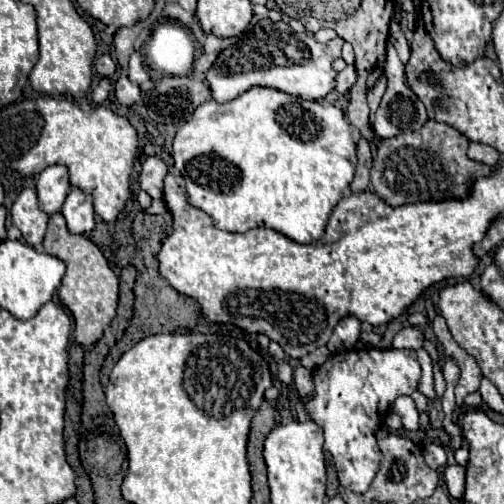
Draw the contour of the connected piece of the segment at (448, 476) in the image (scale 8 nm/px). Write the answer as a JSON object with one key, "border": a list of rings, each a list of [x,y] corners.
{"border":[[[459,464],[445,466],[445,484],[447,484],[449,494],[451,494],[453,498],[461,500],[463,490],[465,490],[465,468],[459,466]]]}

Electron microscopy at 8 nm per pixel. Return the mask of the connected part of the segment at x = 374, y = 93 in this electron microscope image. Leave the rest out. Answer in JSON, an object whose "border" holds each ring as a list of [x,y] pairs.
{"border":[[[381,76],[379,78],[379,82],[371,88],[371,94],[369,94],[369,104],[371,104],[371,118],[373,118],[373,112],[375,112],[375,108],[379,106],[379,102],[381,102],[381,96],[383,96],[383,92],[385,92],[385,86],[387,86],[387,78],[385,76]]]}

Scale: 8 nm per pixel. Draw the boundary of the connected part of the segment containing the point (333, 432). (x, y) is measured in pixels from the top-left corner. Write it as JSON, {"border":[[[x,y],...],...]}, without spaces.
{"border":[[[367,348],[365,352],[339,352],[329,356],[313,372],[313,400],[299,396],[309,418],[323,428],[327,450],[333,456],[333,464],[343,488],[363,494],[375,478],[381,462],[381,450],[377,446],[375,432],[379,422],[387,416],[389,406],[401,394],[417,390],[421,378],[421,366],[415,350],[379,350]]]}

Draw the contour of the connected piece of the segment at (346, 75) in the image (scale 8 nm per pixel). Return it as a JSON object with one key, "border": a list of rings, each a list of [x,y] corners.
{"border":[[[347,66],[345,70],[337,72],[337,86],[335,86],[337,92],[345,94],[351,88],[351,84],[355,82],[355,78],[357,78],[357,74],[355,74],[355,68],[353,66]]]}

